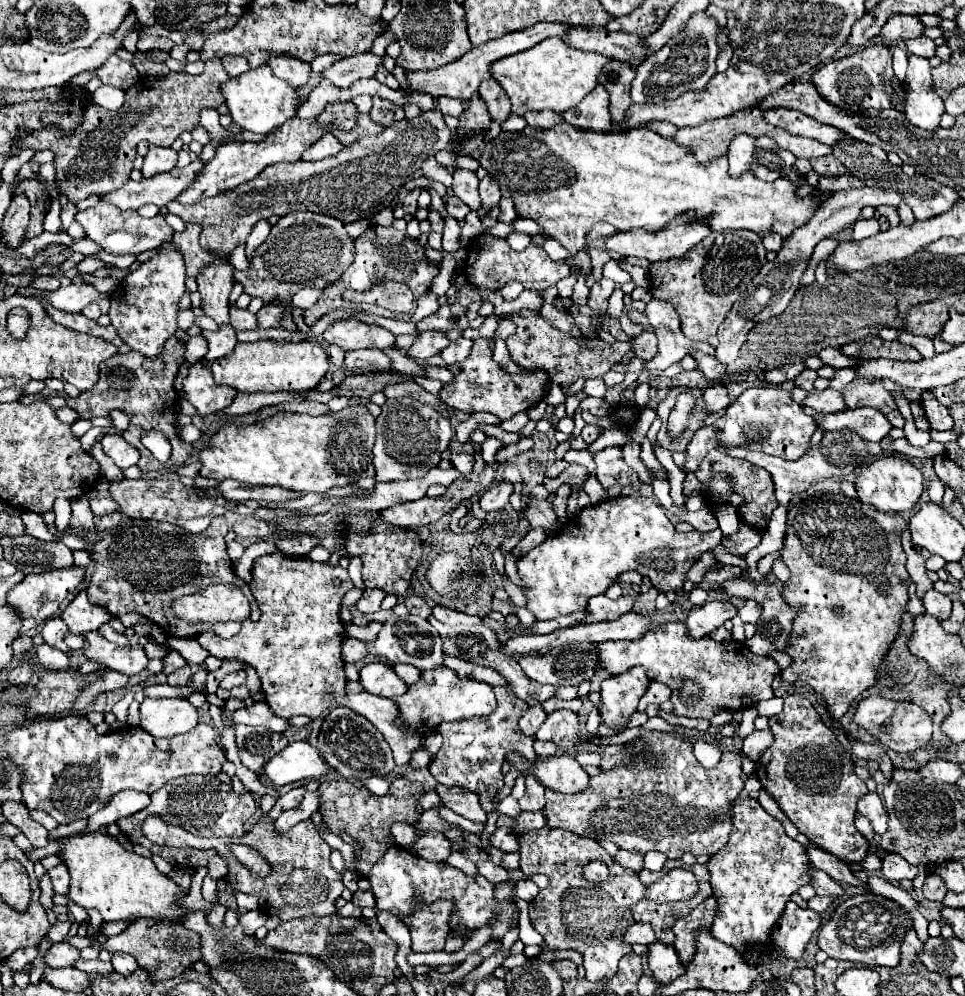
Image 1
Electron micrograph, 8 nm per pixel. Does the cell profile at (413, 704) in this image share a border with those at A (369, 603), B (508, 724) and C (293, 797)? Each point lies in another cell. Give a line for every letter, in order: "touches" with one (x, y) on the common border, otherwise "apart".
A: apart
B: touches (475, 716)
C: apart

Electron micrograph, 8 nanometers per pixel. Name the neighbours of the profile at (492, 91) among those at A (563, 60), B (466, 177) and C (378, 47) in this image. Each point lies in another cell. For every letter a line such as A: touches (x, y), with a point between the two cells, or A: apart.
A: touches (504, 91)
B: apart
C: apart

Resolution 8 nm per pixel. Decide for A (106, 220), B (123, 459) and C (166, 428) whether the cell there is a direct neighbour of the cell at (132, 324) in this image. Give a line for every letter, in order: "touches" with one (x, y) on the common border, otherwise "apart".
A: touches (164, 242)
B: apart
C: touches (154, 357)

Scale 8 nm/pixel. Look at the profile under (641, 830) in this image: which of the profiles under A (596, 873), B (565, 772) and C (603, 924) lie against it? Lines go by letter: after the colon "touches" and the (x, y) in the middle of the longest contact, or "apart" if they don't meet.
A: apart
B: touches (569, 793)
C: touches (573, 833)

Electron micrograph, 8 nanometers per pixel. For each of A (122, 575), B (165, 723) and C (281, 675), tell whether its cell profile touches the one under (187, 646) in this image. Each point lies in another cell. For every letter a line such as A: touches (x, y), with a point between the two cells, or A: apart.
A: touches (179, 637)
B: apart
C: touches (202, 645)

